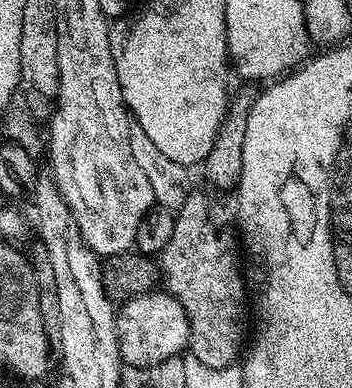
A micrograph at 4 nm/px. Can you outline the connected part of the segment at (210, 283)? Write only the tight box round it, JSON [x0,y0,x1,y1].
[158,190,246,368]

